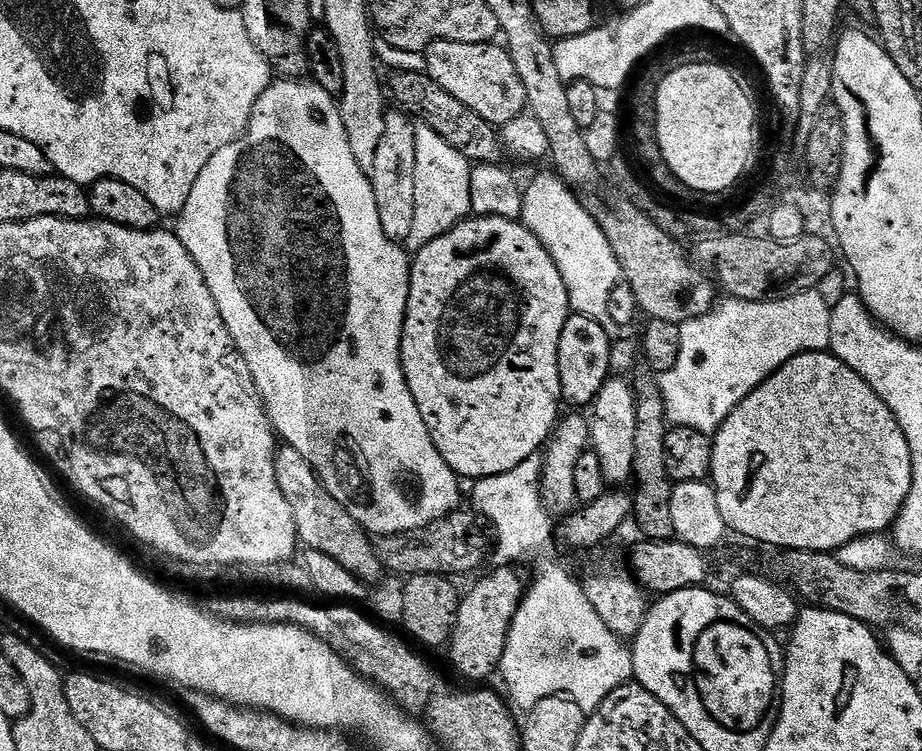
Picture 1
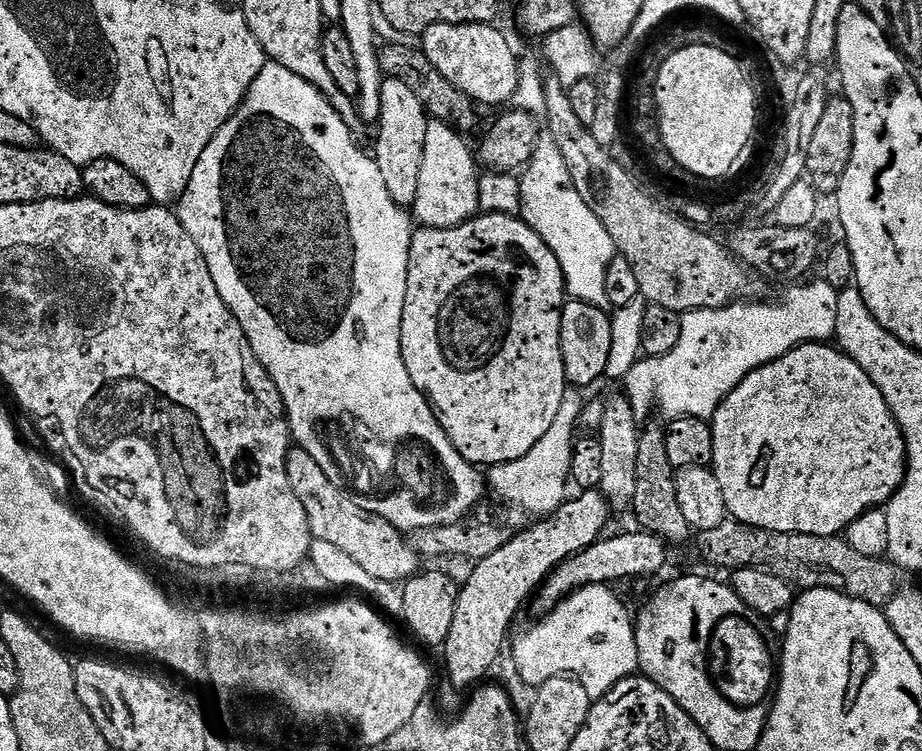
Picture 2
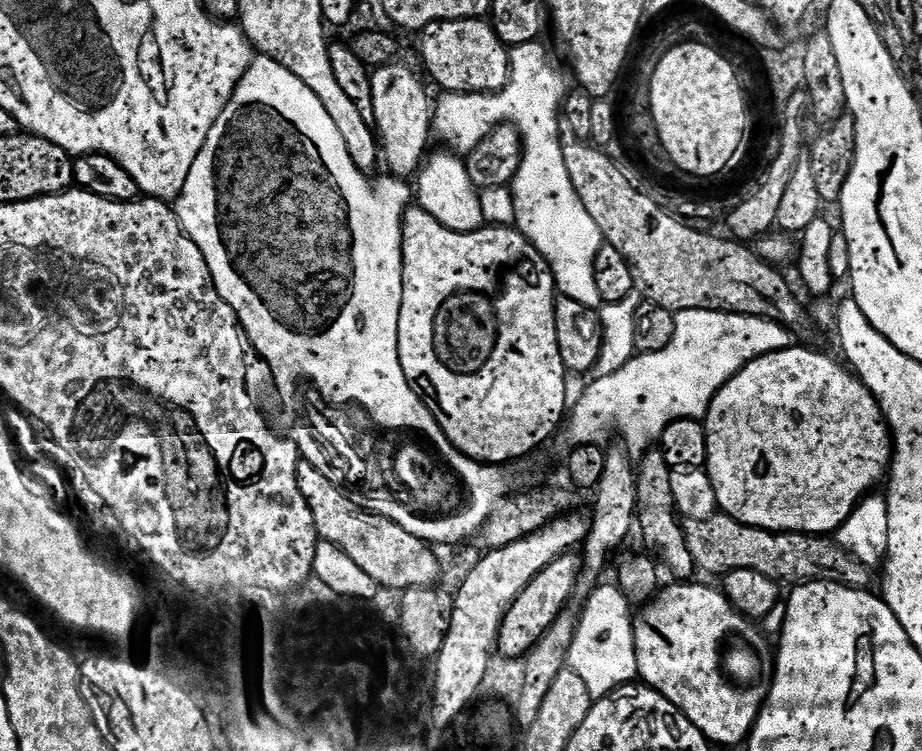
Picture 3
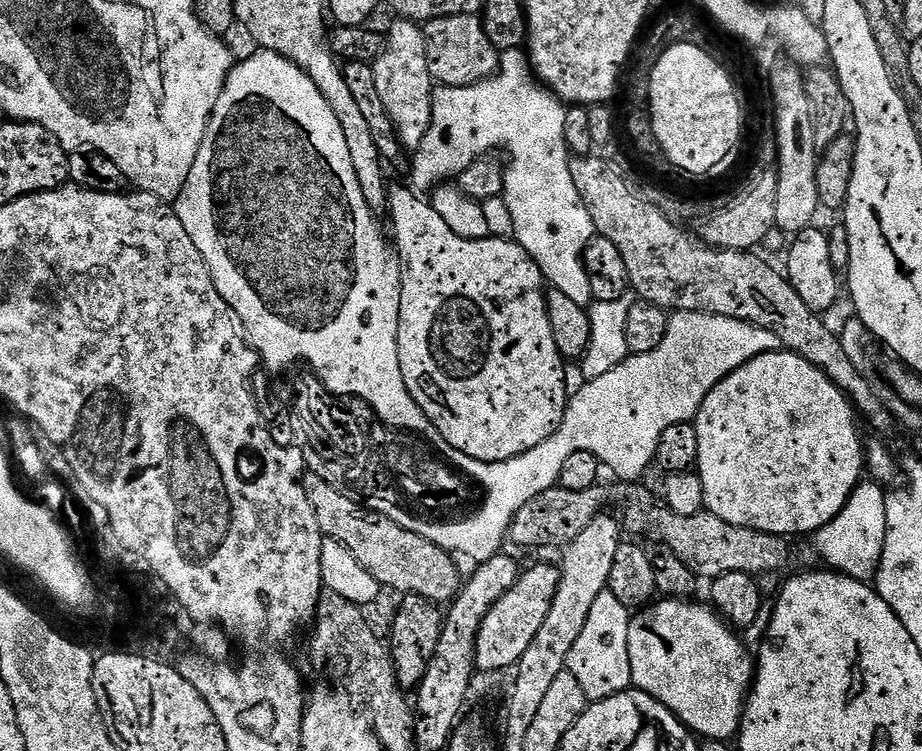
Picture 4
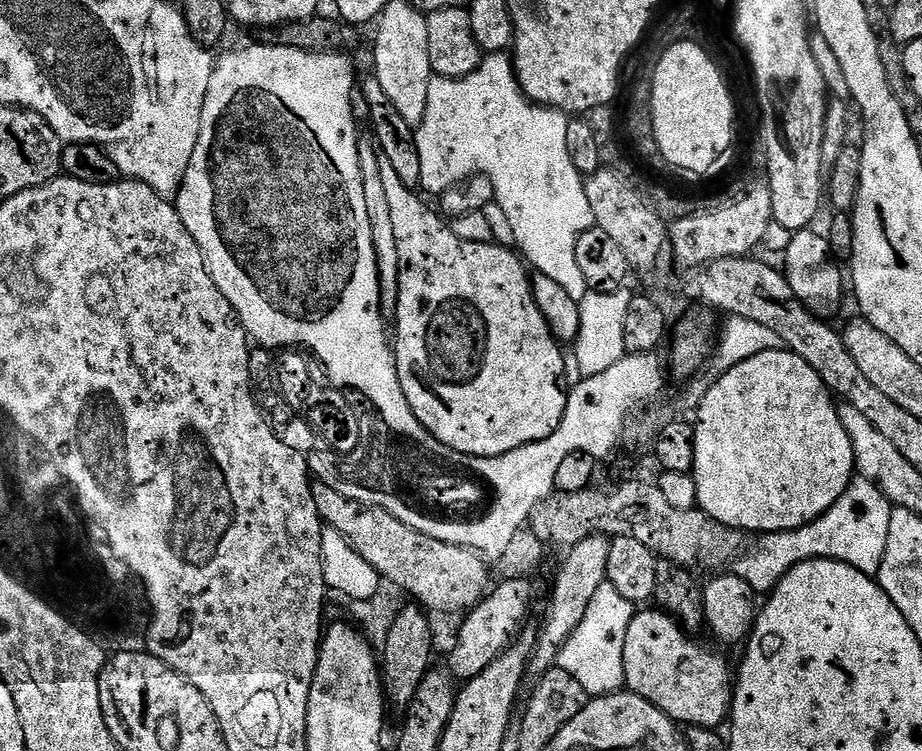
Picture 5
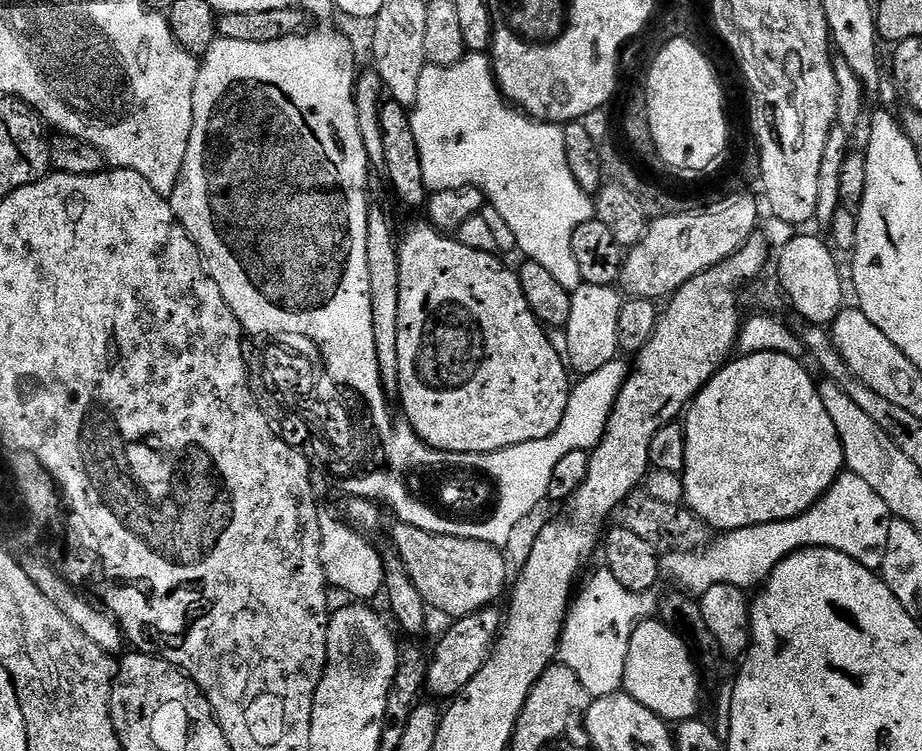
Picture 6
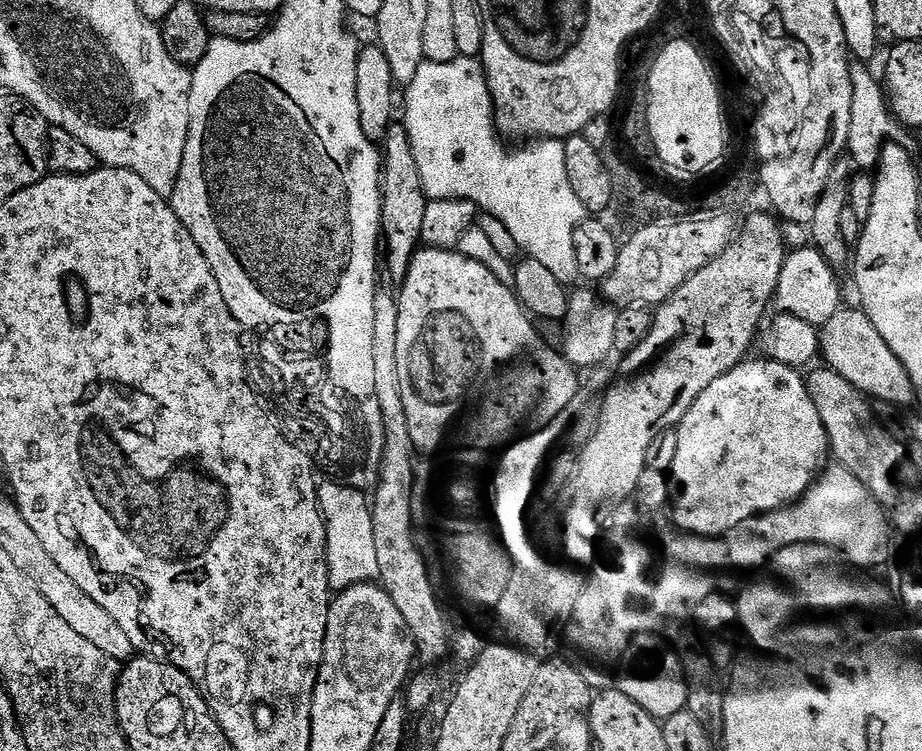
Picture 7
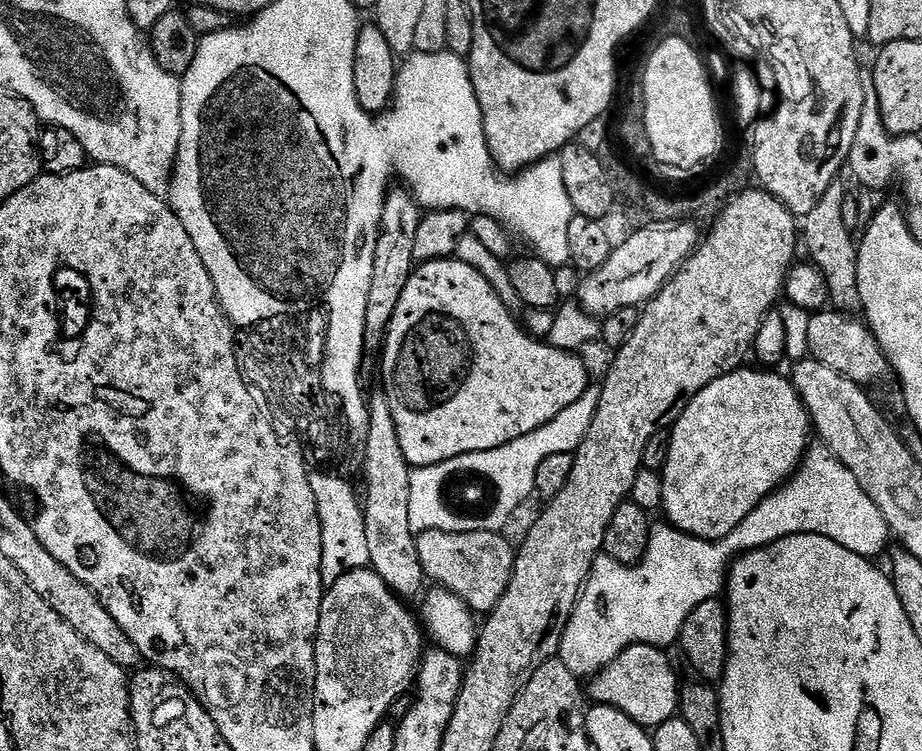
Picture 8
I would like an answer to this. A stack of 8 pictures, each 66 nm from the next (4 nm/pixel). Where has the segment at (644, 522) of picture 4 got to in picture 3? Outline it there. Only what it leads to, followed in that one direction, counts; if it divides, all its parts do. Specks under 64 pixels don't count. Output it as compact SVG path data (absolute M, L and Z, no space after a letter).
M718 512L708 519L684 520L687 549L697 569L703 573L723 576L736 569L754 569L768 578L788 586L812 580L834 581L852 588L867 589L871 584L871 569L858 562L833 539L813 533L772 532L760 527L746 526Z

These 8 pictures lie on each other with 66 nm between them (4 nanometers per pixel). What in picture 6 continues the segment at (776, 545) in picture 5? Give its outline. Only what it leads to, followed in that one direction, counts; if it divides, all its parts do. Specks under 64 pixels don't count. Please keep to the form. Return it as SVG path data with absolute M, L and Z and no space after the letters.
M845 470L840 473L840 477L836 479L829 492L825 492L824 497L815 506L803 512L798 518L768 522L762 526L746 526L742 530L717 535L711 543L699 551L683 553L679 557L680 568L688 572L686 588L692 594L699 594L705 588L719 584L738 586L745 590L759 589L786 557L802 551L803 548L833 548L854 558L862 566L879 570L886 558L886 537L890 534L892 519L894 519L892 511L886 506L886 502L882 502L882 498L878 498L878 494L874 494L874 489L863 478L858 478L858 474Z

